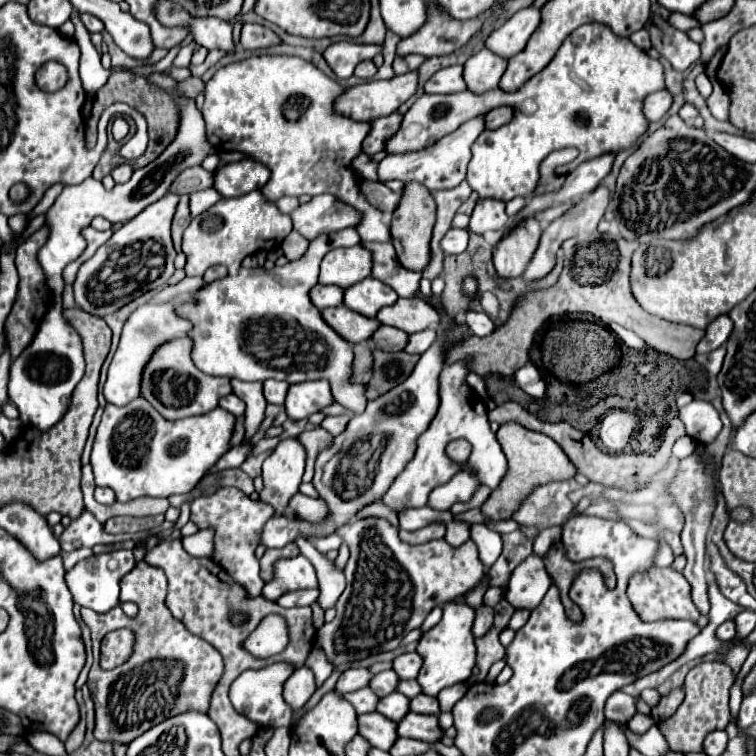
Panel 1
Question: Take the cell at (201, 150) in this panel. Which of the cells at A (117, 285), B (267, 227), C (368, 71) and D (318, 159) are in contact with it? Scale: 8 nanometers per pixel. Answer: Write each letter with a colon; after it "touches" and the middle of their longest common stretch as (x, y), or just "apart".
A: touches (146, 208)
B: apart
C: apart
D: touches (206, 131)

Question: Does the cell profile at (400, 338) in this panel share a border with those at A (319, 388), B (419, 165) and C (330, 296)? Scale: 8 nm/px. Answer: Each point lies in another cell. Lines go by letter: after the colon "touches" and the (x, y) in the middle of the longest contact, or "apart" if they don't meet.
A: apart
B: apart
C: apart

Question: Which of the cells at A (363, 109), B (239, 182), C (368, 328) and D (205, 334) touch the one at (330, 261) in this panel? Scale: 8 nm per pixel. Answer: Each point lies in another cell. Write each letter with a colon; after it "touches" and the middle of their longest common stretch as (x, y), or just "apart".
A: apart
B: apart
C: apart
D: touches (331, 250)

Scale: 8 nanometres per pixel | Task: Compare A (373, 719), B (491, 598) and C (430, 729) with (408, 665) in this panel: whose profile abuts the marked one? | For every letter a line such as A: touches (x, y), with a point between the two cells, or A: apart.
A: apart
B: apart
C: apart

